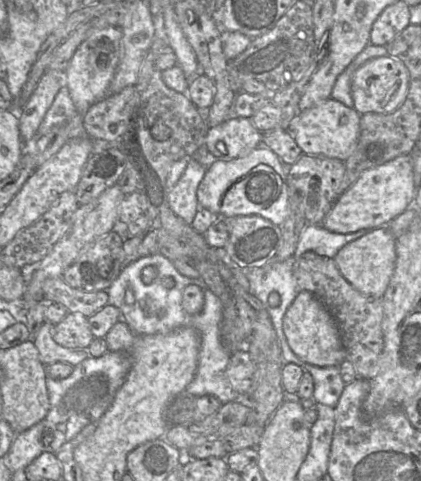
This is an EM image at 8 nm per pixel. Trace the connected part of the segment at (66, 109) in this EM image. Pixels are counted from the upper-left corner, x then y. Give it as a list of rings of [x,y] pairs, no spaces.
[[[65,84],[61,87],[53,103],[47,110],[38,128],[37,136],[47,134],[55,126],[68,128],[68,140],[88,137],[83,125],[83,116],[75,108]]]

